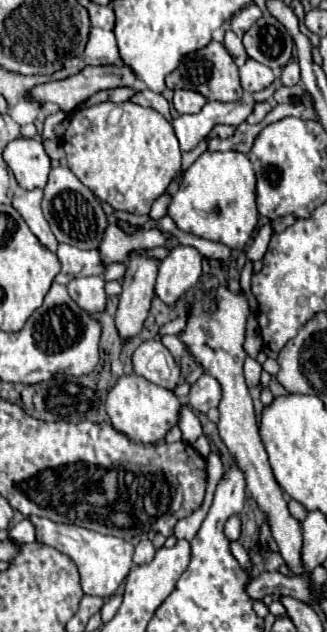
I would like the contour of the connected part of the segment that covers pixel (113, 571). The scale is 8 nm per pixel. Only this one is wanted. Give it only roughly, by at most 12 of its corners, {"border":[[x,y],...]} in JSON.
{"border":[[28,516],[76,564],[84,594],[112,596],[132,568],[122,538]]}

